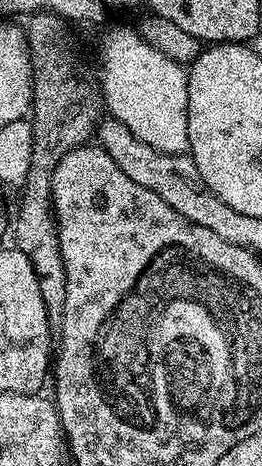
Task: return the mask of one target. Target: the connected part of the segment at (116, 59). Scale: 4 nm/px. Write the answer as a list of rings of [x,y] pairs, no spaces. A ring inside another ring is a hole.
[[[113,28],[106,34],[105,77],[99,80],[104,107],[112,119],[123,122],[147,146],[170,154],[189,152],[188,85],[186,69],[167,58],[167,54],[155,50],[141,37],[140,31]]]

